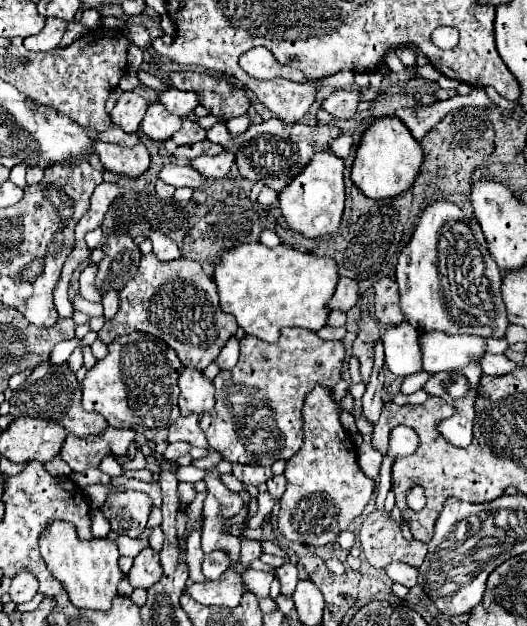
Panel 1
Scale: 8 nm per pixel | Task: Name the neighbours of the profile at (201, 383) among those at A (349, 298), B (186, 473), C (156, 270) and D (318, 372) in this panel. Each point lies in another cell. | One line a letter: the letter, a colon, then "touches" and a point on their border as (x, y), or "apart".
A: apart
B: apart
C: touches (193, 367)
D: touches (214, 399)

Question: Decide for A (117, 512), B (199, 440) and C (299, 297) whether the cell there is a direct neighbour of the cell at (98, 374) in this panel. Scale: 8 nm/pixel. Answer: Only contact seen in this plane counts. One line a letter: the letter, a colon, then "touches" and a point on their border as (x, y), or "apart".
A: apart
B: touches (171, 425)
C: apart

